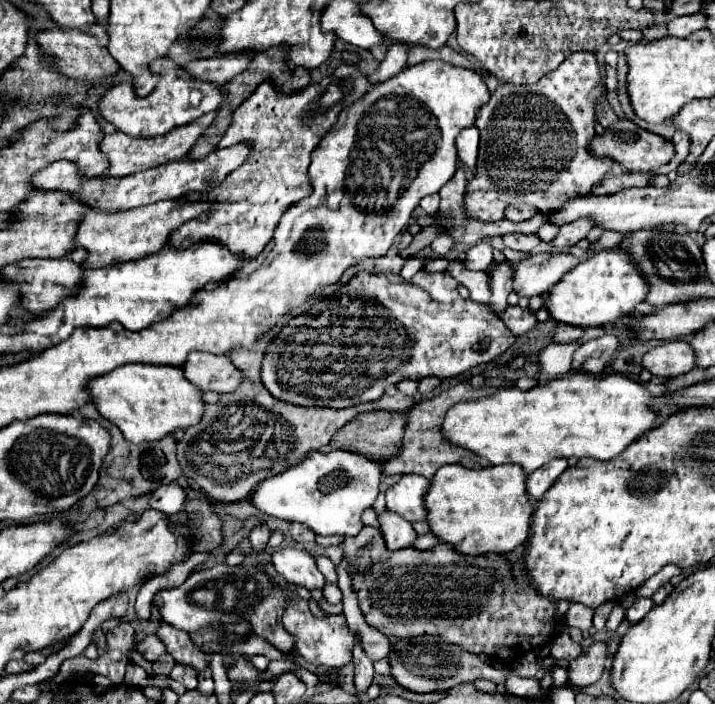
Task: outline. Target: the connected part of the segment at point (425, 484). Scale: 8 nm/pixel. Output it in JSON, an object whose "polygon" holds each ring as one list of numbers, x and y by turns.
{"polygon":[[405,475,397,485,389,487,387,493,387,509,401,515,409,523,427,521,425,495,431,487,431,481,421,475]]}

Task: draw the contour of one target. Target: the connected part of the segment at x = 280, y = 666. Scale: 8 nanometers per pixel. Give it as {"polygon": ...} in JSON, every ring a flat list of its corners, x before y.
{"polygon":[[271,661,266,669,265,673,263,673,263,679,265,681,270,680,273,676,279,675,285,671,293,670,297,667,295,662,289,661]]}

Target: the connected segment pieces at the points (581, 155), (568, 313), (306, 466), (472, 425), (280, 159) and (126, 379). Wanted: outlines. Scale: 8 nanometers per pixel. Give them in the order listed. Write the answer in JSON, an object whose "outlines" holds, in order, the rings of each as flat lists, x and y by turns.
{"outlines":[[[577,51,535,85,505,83,491,93,491,101,479,109,479,117,475,121,475,127,481,131,481,143,477,173,469,181,465,193,469,213,475,213,475,217,483,221,497,221,503,219,503,209,507,205,529,203,541,213,551,215,567,203,565,199,585,197,605,179,607,171,613,167,613,159,599,157,591,149,597,125,597,105,607,99,607,87,601,81,601,73,603,69,597,63,595,53]],[[613,247,591,255,587,261,579,263,549,291,549,315,555,321,591,327,613,323,625,315,631,315,639,303,645,301,649,293,649,281,643,277,639,265,627,249]],[[311,451,299,465,279,477,271,477,253,493,253,505,263,513,291,523,303,523,317,535,357,535,363,529,363,513,373,507,387,461,375,461,355,451]],[[569,371,559,379,551,379,547,383,539,383,529,391,519,391,515,387,503,387,491,397,483,397,477,401,465,401,451,407,443,421,443,435,453,443,461,445,481,457,485,457,491,465,517,463,525,469,525,473,533,473,543,467,551,459,557,457,593,457,593,459,613,459,635,439,645,435,655,427,655,421,661,417,659,411,651,405,651,391,639,383,629,379,623,373,605,373,591,375,585,371]],[[349,63,339,65,335,73,321,83,311,83,291,95,277,91,271,79,261,83,255,93,235,109,233,121,219,143,219,147,231,147,241,141,251,141,253,153,209,195,209,199,219,201,219,209,175,229,169,237,171,245,187,247,189,243,209,239,225,243,233,253,243,253,243,257,257,257,271,241,287,205,293,205,311,193,307,169,311,151,319,139,331,129,337,113,359,101,371,87,373,83,369,77,357,65]],[[123,365,89,385,97,411,115,423,127,441,149,443,171,435,175,429,197,425,205,415,203,391,185,379,181,367,171,365]]]}

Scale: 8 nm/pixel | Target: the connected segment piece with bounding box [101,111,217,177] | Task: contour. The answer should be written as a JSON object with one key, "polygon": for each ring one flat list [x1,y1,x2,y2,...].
{"polygon":[[211,111,203,117,199,117,197,121,187,123,187,125,173,129,171,133,159,135,159,137,127,137,127,133,123,133,123,131,105,135,101,141,101,149,103,149,103,153,107,153,107,157,111,161,111,169,107,171,107,175,123,177,123,175,151,169,153,165,161,165,163,161,171,161,175,157,185,157,191,151,191,147,197,143,197,139,203,135,203,131,213,123,215,117,217,117,217,111]]}

